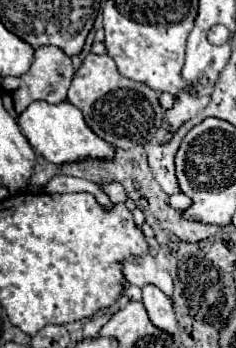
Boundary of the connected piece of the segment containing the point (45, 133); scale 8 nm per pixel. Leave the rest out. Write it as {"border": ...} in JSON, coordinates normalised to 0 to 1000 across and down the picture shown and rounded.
{"border":[[[140,293],[81,339],[72,339],[97,391],[123,402],[140,431],[174,443],[216,471],[292,471],[335,460],[479,460],[487,425],[428,402],[352,345],[335,310],[292,293],[267,299],[199,299],[199,293]]]}

